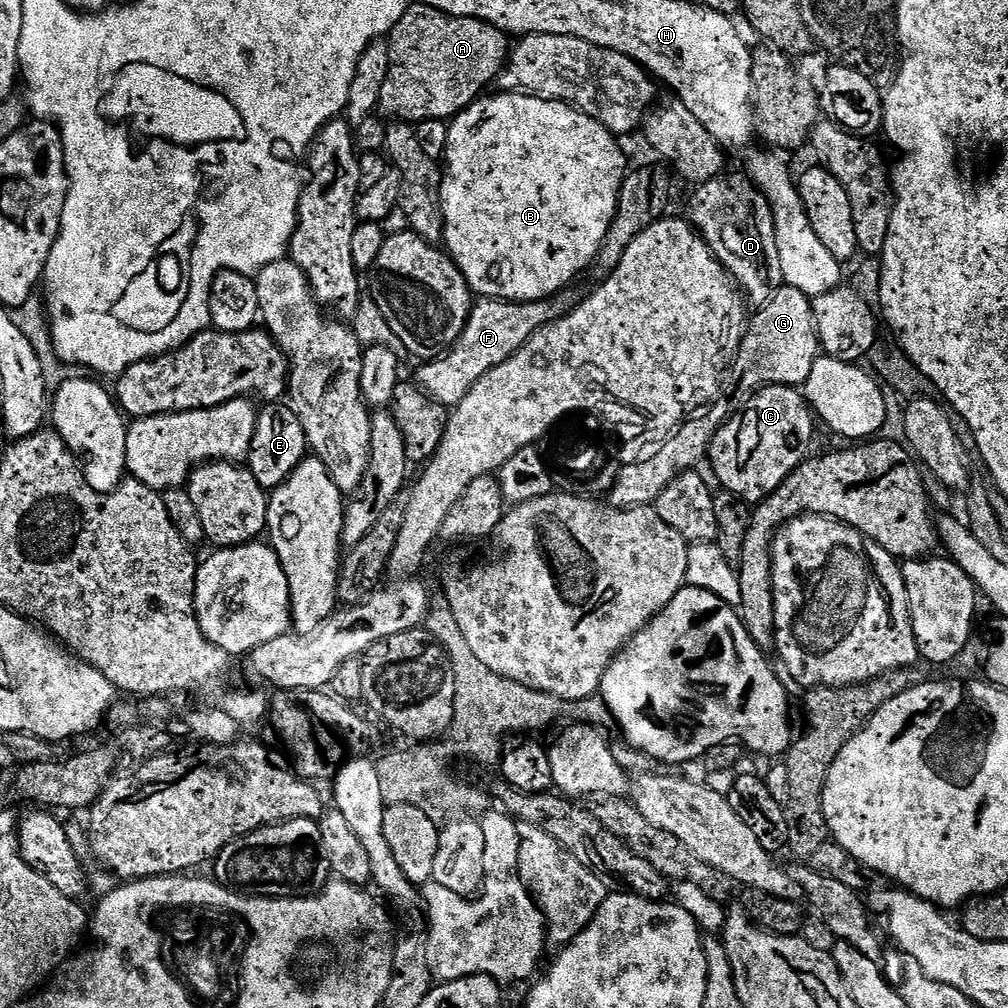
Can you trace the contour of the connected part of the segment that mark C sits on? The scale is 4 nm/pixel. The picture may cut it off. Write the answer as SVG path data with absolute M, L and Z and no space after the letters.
M765 384L759 392L753 394L744 407L733 411L728 421L714 434L714 438L708 447L707 463L712 463L712 472L716 475L719 487L726 492L733 492L738 498L742 498L748 505L755 506L765 500L799 464L806 459L808 447L812 444L812 435L816 432L817 421L814 413L808 407L803 391L791 384Z

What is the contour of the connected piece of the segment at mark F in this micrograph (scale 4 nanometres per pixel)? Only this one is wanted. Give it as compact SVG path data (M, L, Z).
M572 290L556 293L547 300L489 300L480 298L473 303L472 313L455 344L447 352L419 365L414 376L429 396L445 406L455 406L494 366L502 366L506 358L517 352L527 340L547 324L568 315L578 303Z

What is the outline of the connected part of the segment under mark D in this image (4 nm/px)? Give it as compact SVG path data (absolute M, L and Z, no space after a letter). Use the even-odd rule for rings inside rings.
M740 176L733 180L719 178L693 187L686 216L700 237L708 243L708 249L716 255L716 261L738 285L747 303L759 306L765 304L784 284L782 262L778 262L772 204L751 180Z

